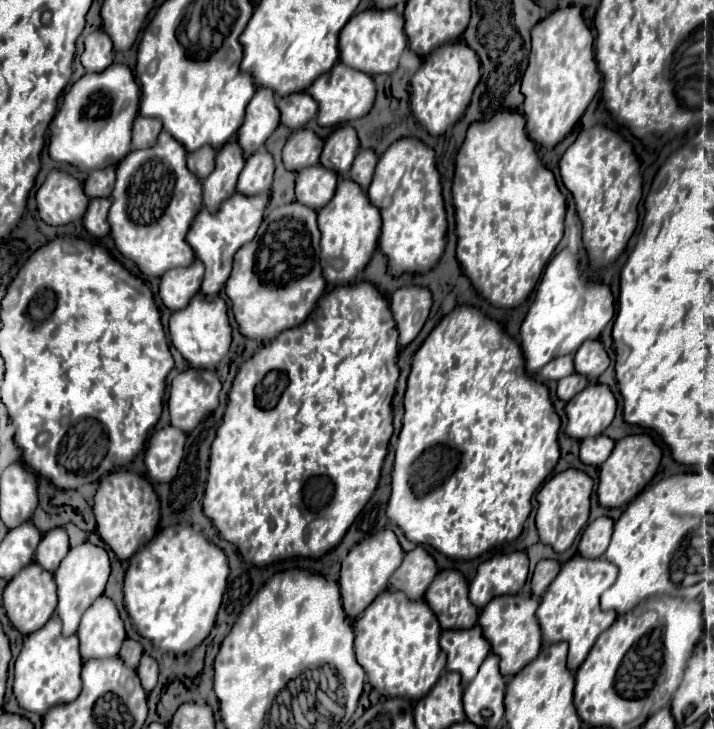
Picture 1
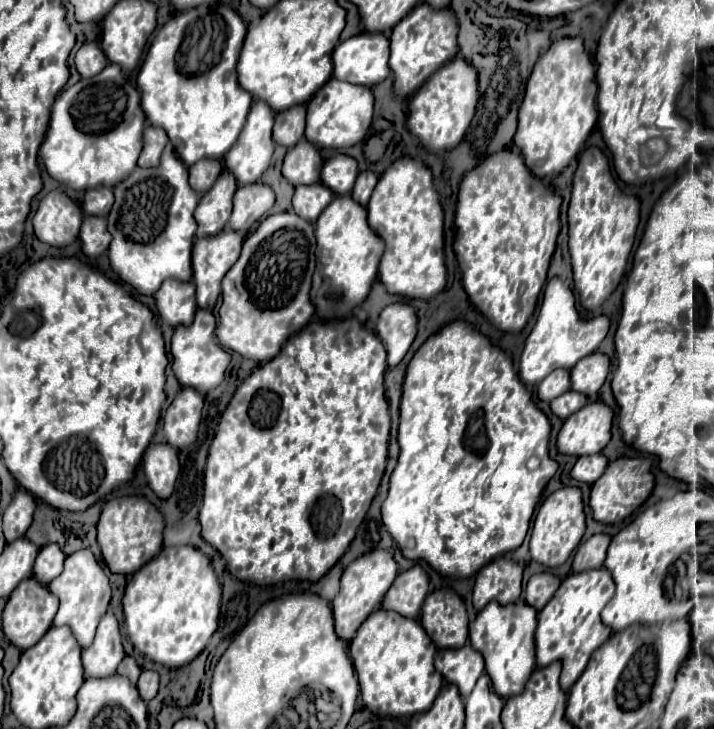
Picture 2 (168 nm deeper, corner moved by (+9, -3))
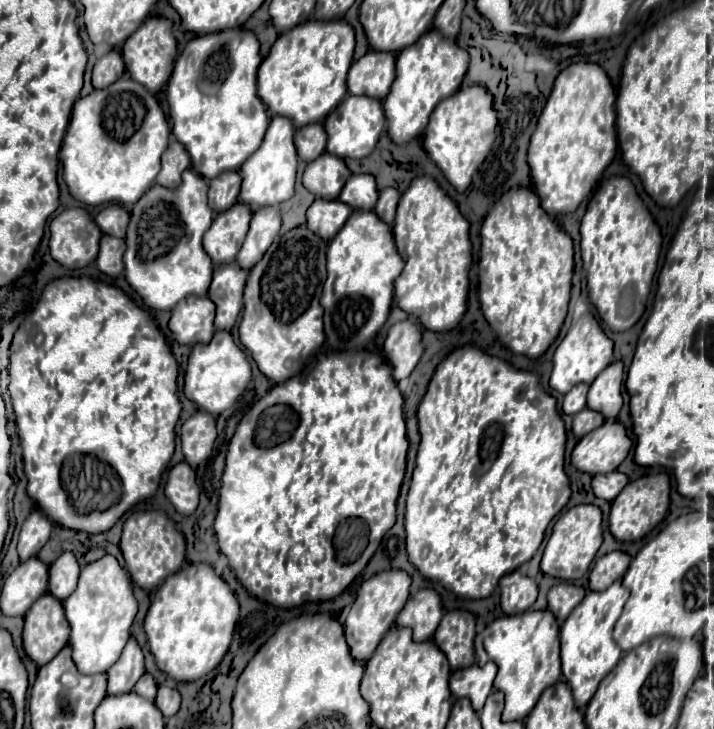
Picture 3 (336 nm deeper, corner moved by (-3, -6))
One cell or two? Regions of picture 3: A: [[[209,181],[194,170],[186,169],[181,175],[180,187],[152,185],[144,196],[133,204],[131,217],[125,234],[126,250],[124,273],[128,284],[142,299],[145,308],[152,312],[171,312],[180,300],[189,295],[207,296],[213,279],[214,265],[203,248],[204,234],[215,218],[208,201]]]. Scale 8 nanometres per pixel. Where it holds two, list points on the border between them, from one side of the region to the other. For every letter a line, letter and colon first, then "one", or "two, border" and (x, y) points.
A: one

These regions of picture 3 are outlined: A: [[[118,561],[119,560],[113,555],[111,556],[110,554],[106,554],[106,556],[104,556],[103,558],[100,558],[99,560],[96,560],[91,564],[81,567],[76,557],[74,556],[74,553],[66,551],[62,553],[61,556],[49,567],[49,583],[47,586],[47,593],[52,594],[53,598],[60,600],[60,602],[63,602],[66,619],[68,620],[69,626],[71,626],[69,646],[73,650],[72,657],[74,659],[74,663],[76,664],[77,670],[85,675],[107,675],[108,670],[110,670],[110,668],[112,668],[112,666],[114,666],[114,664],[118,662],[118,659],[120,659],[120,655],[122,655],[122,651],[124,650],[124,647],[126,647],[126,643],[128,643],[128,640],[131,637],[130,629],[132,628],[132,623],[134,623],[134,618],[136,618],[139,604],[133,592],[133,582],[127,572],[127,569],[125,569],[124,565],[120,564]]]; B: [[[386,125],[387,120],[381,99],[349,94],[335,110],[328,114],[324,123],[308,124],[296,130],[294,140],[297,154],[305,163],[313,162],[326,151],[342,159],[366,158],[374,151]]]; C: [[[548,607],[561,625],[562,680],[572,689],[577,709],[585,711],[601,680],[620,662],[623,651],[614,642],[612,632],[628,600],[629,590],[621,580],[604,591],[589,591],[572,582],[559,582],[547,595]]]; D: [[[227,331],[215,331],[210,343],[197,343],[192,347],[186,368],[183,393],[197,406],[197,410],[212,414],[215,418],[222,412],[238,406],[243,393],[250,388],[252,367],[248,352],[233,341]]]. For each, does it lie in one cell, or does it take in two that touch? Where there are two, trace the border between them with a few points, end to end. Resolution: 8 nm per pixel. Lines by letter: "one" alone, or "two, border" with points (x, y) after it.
A: two, border (81, 567), (75, 589), (62, 601)
B: two, border (323, 123), (323, 129), (327, 135), (327, 141), (324, 145), (326, 150)
C: two, border (588, 590), (575, 608), (562, 625)
D: one

